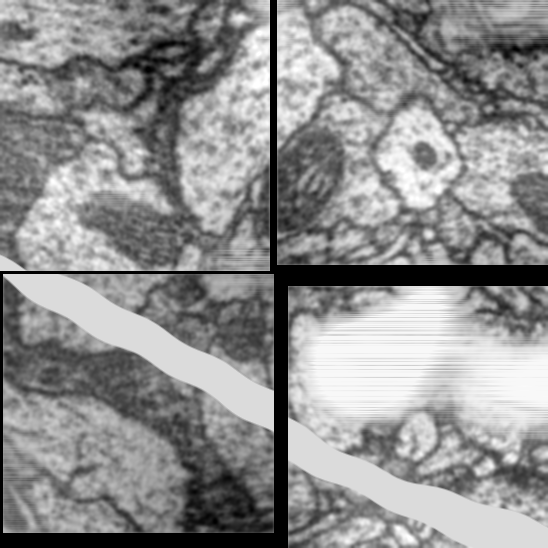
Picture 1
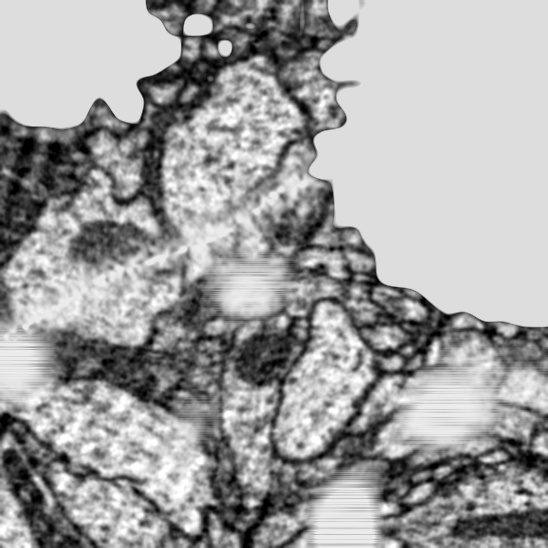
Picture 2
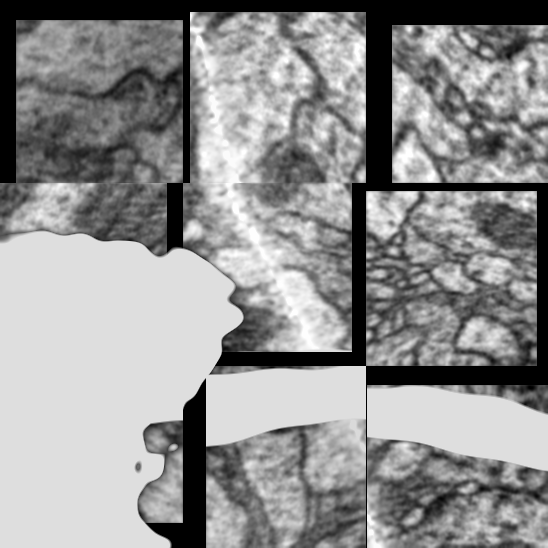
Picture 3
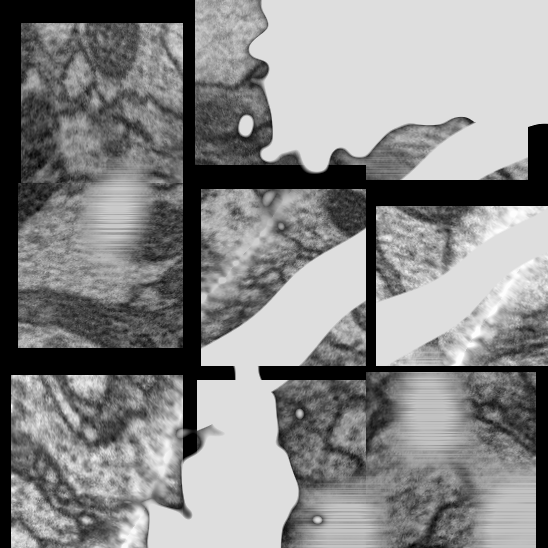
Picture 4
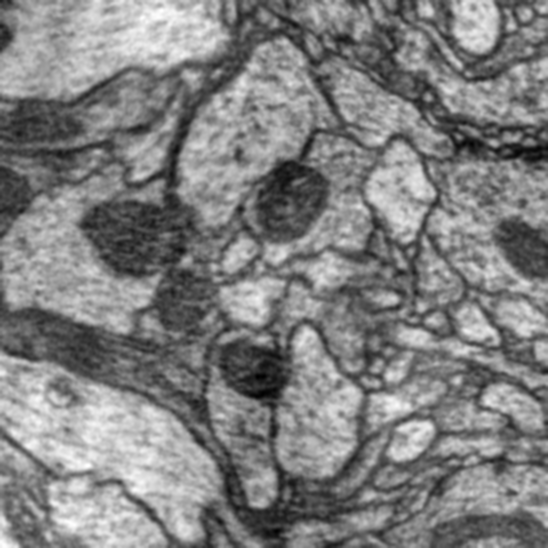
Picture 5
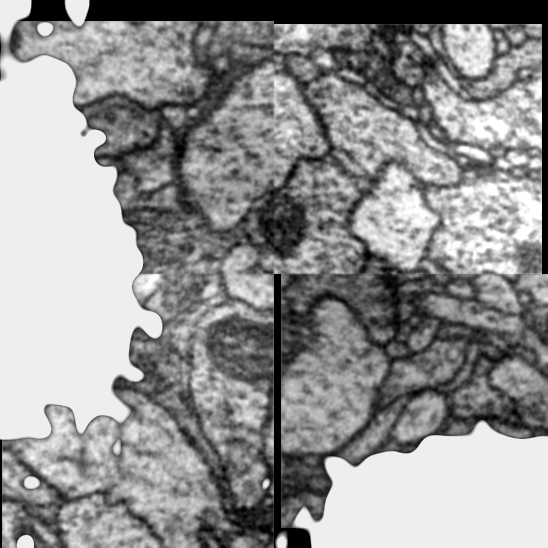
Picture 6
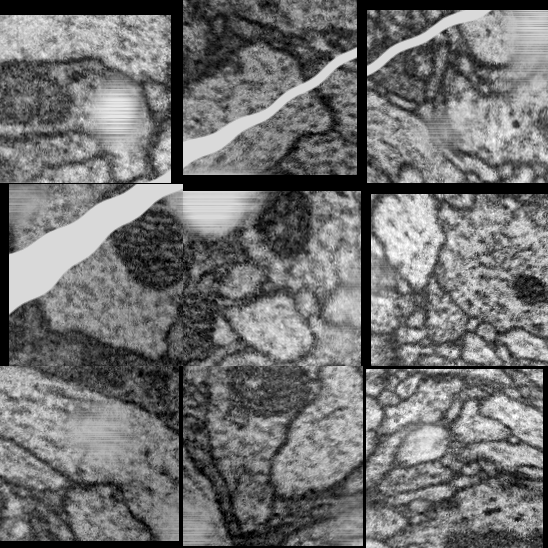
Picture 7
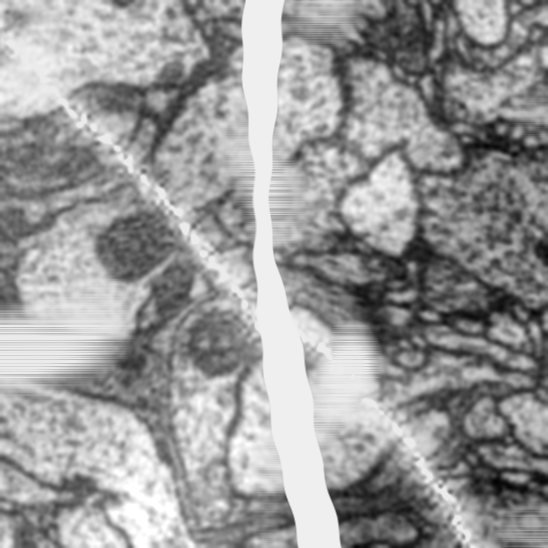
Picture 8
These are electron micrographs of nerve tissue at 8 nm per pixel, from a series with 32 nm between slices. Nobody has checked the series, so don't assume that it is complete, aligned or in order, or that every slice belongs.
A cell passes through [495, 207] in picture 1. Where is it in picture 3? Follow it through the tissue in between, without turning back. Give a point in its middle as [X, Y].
[493, 207]

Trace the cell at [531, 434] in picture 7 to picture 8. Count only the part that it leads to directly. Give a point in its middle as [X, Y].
[536, 424]

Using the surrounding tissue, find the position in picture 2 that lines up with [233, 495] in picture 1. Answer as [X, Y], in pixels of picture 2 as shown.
[234, 488]

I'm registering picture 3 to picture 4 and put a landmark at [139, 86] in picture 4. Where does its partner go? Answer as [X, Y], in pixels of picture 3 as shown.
[303, 208]

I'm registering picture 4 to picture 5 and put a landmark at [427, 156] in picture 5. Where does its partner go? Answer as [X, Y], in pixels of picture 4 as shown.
[48, 542]

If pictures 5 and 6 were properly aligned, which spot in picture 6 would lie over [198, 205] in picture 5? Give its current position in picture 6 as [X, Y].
[207, 211]

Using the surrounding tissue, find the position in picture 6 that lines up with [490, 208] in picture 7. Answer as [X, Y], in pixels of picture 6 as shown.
[485, 183]

